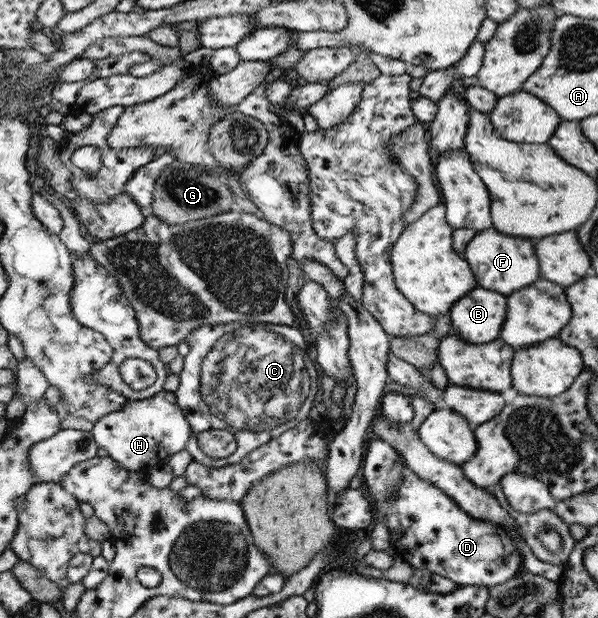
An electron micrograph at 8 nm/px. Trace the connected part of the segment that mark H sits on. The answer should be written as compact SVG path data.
M166 390L147 399L127 400L119 411L112 411L94 422L90 432L98 447L108 451L111 459L136 472L159 466L174 453L183 451L193 435L175 394Z

